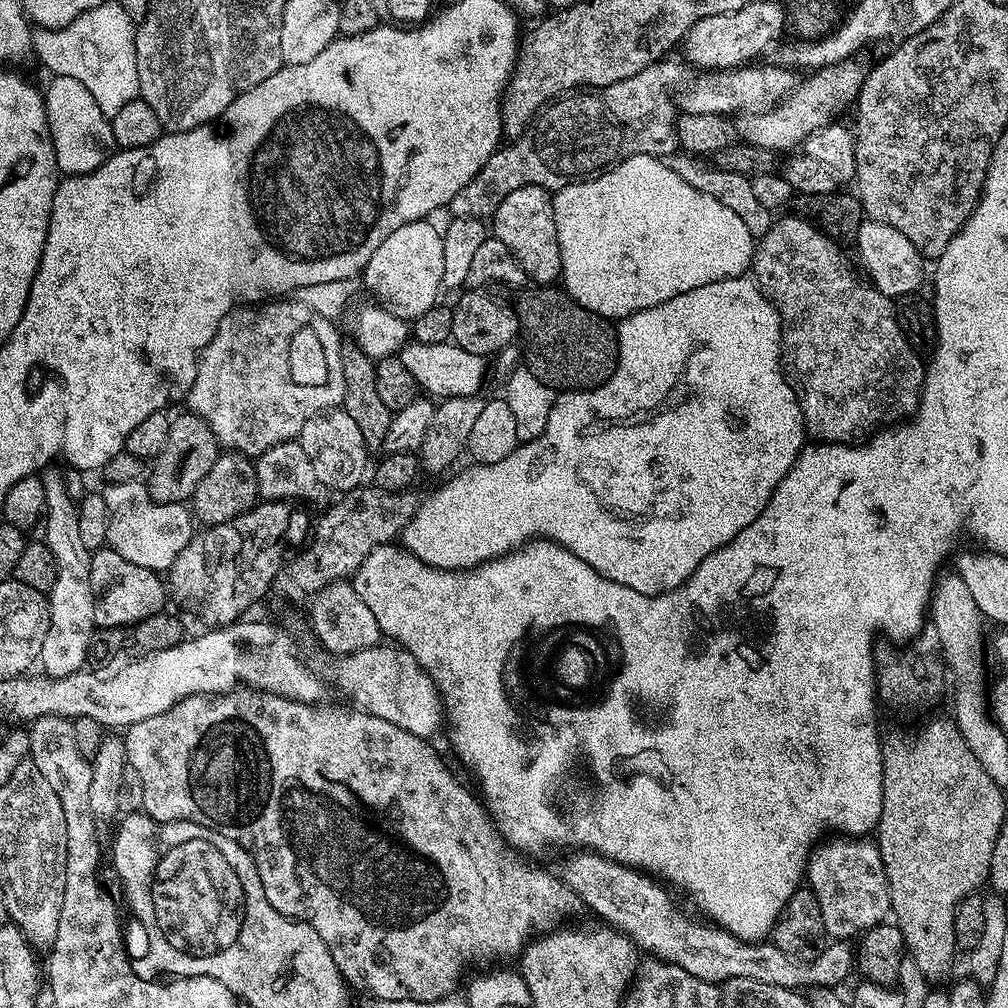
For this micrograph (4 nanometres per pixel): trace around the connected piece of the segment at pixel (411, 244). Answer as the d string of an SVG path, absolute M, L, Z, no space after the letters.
M423 219L400 226L397 230L394 230L394 233L390 234L389 238L382 242L382 246L378 246L378 250L374 250L374 254L370 254L370 262L366 262L362 273L363 291L365 288L376 299L373 301L385 311L391 313L392 316L413 320L421 317L426 310L435 307L437 303L436 296L438 290L441 291L443 278L443 235L439 228L437 230L430 223L432 222Z

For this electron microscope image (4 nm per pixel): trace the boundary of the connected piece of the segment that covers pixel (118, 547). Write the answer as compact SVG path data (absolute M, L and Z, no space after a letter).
M140 480L108 484L102 495L108 511L107 547L134 566L155 574L167 573L174 558L192 541L194 517L183 503L159 504L149 492L149 485Z

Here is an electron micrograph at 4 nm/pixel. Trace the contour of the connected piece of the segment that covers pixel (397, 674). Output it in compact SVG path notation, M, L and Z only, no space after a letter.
M399 646L384 647L363 648L339 657L332 668L337 690L348 696L347 703L353 709L386 718L386 722L394 722L394 726L402 726L415 736L432 738L445 723L440 693L410 653Z

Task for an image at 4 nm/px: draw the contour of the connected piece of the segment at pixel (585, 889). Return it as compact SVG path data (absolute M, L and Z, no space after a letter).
M580 850L573 853L560 869L560 877L568 888L578 894L581 903L596 912L601 921L619 929L631 938L634 946L655 959L670 962L689 971L696 978L715 984L724 983L730 978L751 978L766 985L782 986L793 990L806 990L813 987L839 987L854 972L854 948L845 941L831 941L824 950L819 949L811 956L790 955L776 944L769 941L744 941L730 935L724 929L704 923L702 925L686 918L674 906L669 894L651 875L629 865L608 860L595 852Z

